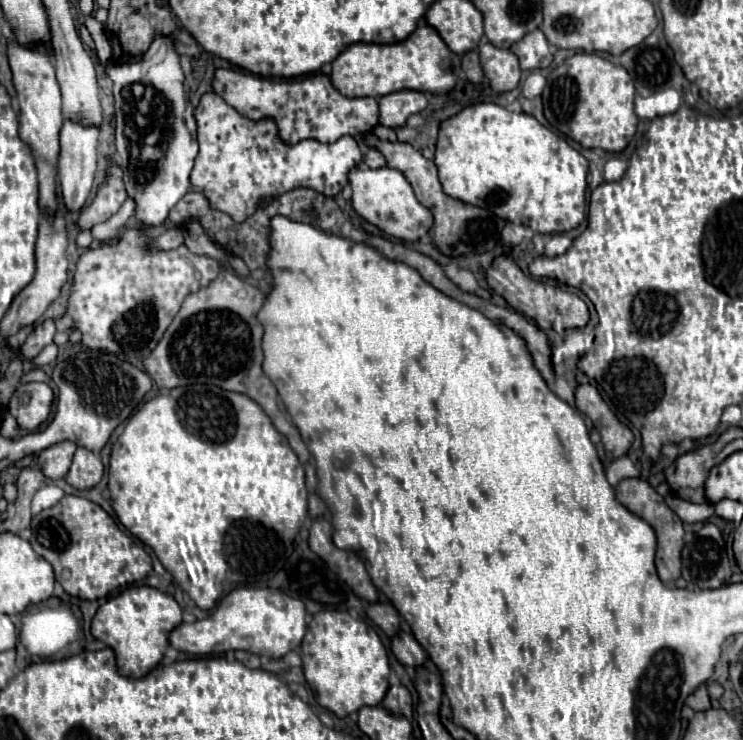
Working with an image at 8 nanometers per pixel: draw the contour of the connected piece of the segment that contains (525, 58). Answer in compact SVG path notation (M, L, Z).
M541 30L529 32L525 38L515 42L515 46L511 46L511 50L519 56L523 70L547 68L553 60L553 54L549 50L549 42Z

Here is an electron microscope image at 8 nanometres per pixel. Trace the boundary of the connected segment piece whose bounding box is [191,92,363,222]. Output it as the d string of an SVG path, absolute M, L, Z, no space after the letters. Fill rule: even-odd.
M209 92L201 98L199 106L195 108L195 122L199 154L191 172L191 186L195 192L203 194L209 200L211 208L229 214L231 218L235 218L235 222L243 222L247 216L251 216L265 196L279 196L295 188L313 188L315 192L321 192L325 196L335 196L343 190L343 186L349 184L349 172L363 162L359 144L353 136L341 136L333 144L323 144L319 140L301 140L295 146L287 146L279 140L275 122L251 122L215 92Z

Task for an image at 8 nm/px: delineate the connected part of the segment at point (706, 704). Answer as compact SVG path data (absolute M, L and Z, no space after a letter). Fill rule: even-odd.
M701 684L691 696L687 696L687 706L693 708L695 712L699 710L709 710L711 702L709 702L709 694L707 694L707 686Z

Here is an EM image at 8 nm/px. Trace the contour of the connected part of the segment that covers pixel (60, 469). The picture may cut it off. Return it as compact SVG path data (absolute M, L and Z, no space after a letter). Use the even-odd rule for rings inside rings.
M59 442L59 444L43 450L37 458L43 474L49 476L51 480L63 478L69 472L75 450L77 450L77 446L73 442Z

